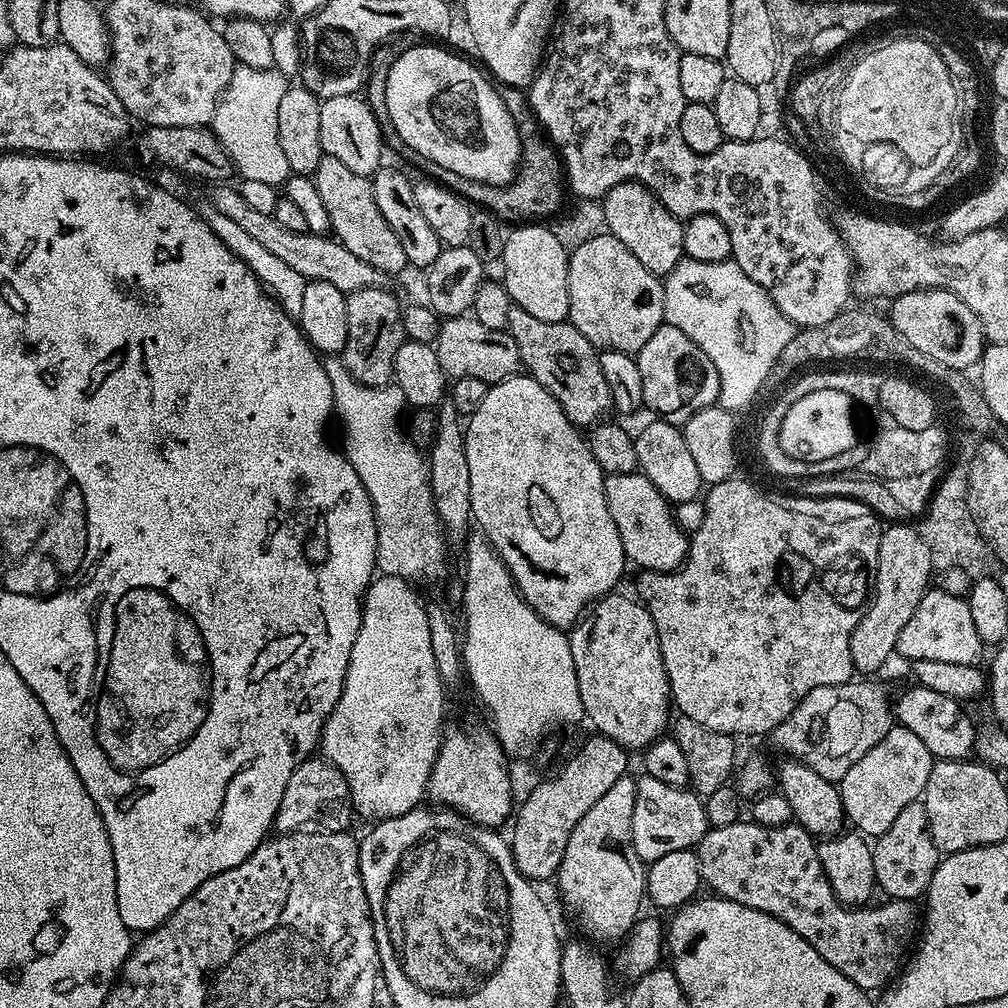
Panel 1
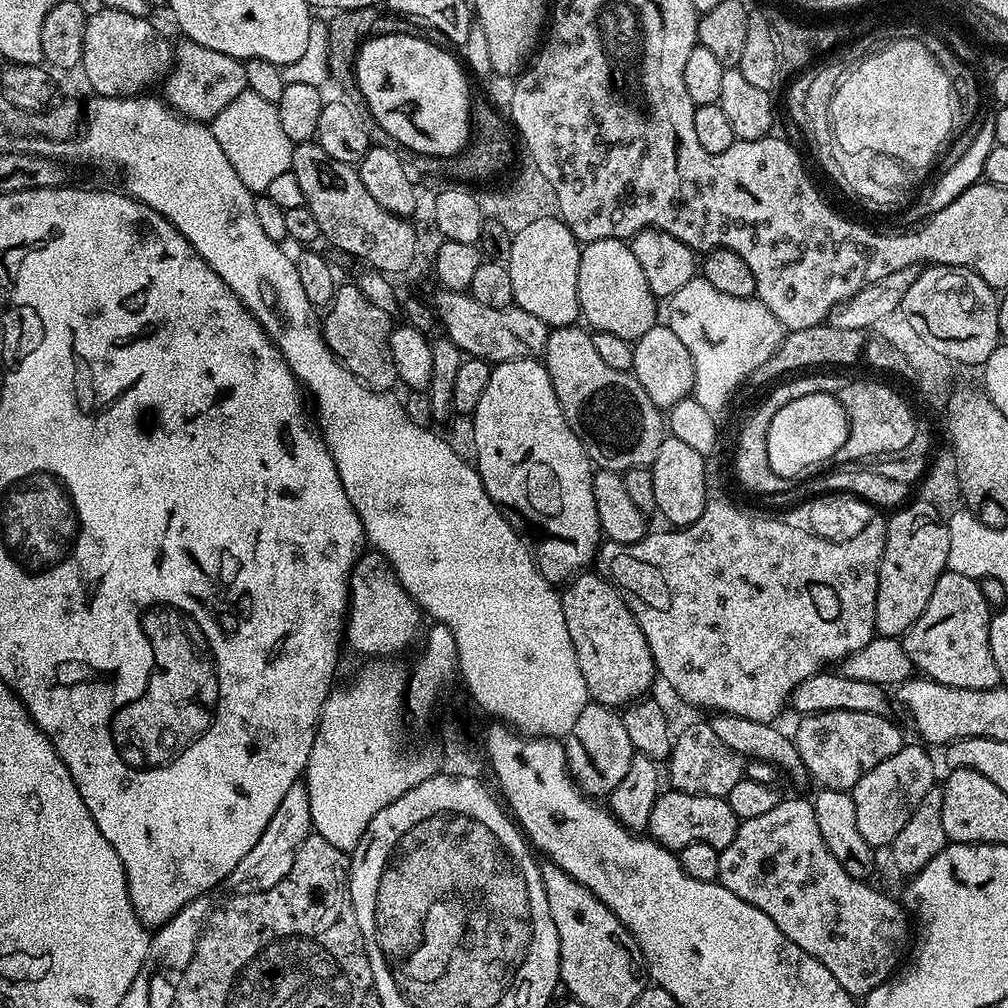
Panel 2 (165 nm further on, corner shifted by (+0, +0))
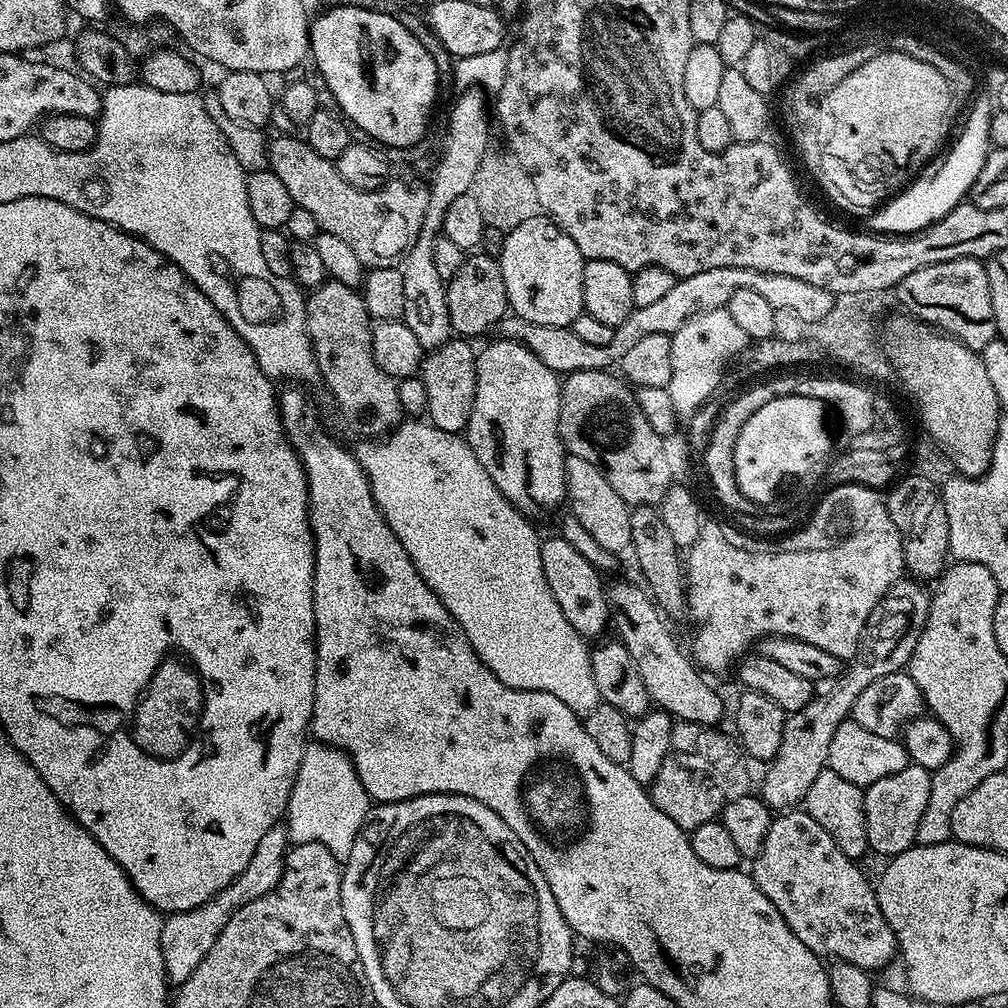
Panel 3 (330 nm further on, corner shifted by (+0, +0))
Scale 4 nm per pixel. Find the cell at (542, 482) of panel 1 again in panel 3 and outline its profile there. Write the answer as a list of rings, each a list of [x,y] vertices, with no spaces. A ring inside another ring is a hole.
[[[496,338],[476,358],[476,393],[474,406],[466,429],[468,445],[474,450],[478,462],[486,466],[486,474],[494,478],[494,486],[518,511],[529,518],[537,518],[543,512],[552,512],[565,503],[568,494],[566,482],[566,449],[560,438],[560,386],[562,380],[551,372],[525,344],[517,340]]]

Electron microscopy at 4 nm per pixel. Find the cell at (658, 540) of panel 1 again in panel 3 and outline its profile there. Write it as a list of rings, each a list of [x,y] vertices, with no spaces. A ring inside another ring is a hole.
[[[569,455],[564,461],[566,466],[566,482],[568,494],[567,507],[570,514],[578,522],[582,522],[583,528],[602,546],[604,550],[610,550],[617,554],[627,553],[632,547],[630,538],[630,505],[614,491],[614,486],[606,482],[606,474],[594,462],[586,462],[586,458],[578,458]]]

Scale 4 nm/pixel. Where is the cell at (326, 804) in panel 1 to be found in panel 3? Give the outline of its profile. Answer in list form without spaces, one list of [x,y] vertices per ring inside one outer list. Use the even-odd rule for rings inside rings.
[[[283,823],[274,825],[266,830],[262,842],[258,842],[258,850],[254,850],[254,858],[250,858],[250,866],[246,866],[246,870],[238,874],[233,884],[223,888],[214,899],[208,900],[202,906],[194,910],[171,913],[164,920],[160,931],[160,949],[164,959],[164,971],[168,973],[168,979],[173,985],[185,984],[192,977],[192,971],[196,969],[198,962],[202,962],[202,958],[210,954],[210,946],[218,938],[222,926],[226,926],[226,922],[234,918],[237,910],[246,906],[246,902],[254,902],[254,898],[262,898],[262,894],[278,886],[284,873],[284,859],[288,857],[289,847],[287,827]]]

